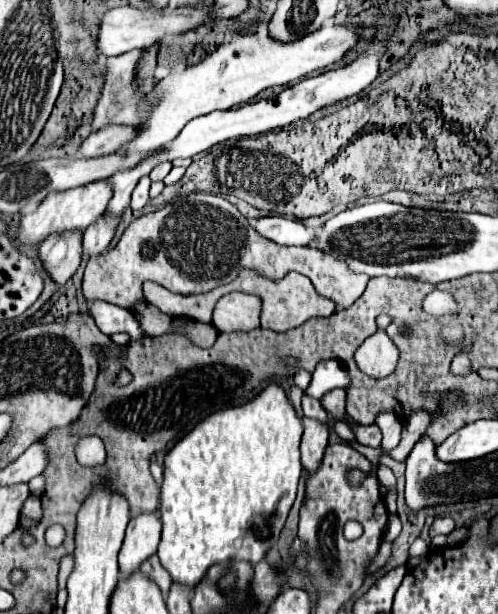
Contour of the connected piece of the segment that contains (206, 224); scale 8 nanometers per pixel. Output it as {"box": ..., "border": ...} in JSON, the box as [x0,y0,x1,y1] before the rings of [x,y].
{"box":[83,193,369,309],"border":[[[191,193],[187,197],[179,197],[173,203],[167,203],[163,209],[147,213],[139,219],[135,219],[119,239],[117,247],[111,249],[107,255],[101,257],[91,257],[87,267],[85,267],[85,277],[83,277],[83,295],[87,299],[91,297],[105,297],[105,301],[115,303],[123,309],[135,309],[137,303],[141,303],[141,285],[145,281],[155,281],[163,287],[167,287],[173,293],[181,295],[193,295],[193,293],[207,293],[215,285],[229,283],[229,269],[243,269],[249,267],[251,261],[259,261],[259,273],[289,273],[297,271],[301,275],[307,275],[317,289],[321,297],[331,299],[337,309],[345,309],[353,305],[365,291],[369,277],[361,277],[355,273],[349,273],[345,269],[345,263],[333,261],[333,257],[325,257],[315,247],[283,247],[273,241],[267,241],[261,237],[257,231],[251,229],[247,219],[237,211],[235,205],[229,201],[211,195],[211,193]]]}

